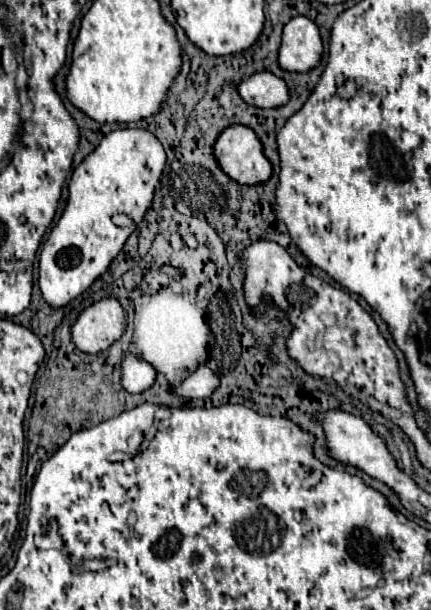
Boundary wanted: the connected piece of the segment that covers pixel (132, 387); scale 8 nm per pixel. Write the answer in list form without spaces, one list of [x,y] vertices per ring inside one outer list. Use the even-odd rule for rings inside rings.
[[[126,354],[122,358],[122,376],[121,385],[124,390],[132,392],[132,394],[140,394],[144,390],[148,390],[156,379],[155,368],[144,362],[140,356],[134,354]]]

